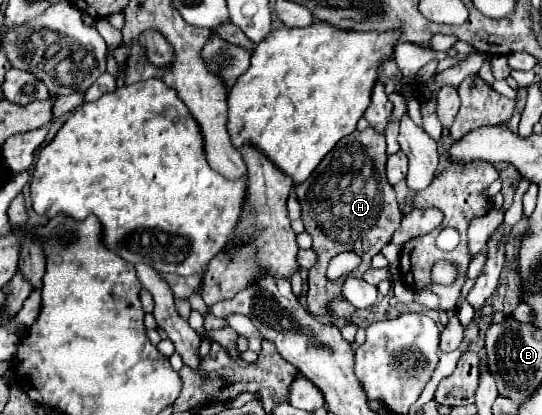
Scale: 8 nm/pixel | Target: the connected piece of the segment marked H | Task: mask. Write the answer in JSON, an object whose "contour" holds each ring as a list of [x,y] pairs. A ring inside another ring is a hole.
{"contour":[[[372,127],[354,131],[336,143],[308,181],[294,187],[302,205],[304,227],[314,239],[312,249],[318,257],[316,265],[308,271],[308,311],[312,315],[328,315],[330,299],[340,297],[340,281],[328,281],[326,277],[328,261],[340,251],[354,251],[362,257],[362,263],[356,269],[358,277],[362,277],[364,271],[370,269],[370,259],[390,243],[392,233],[400,225],[402,211],[396,203],[394,189],[384,175],[386,157],[384,135]]]}

